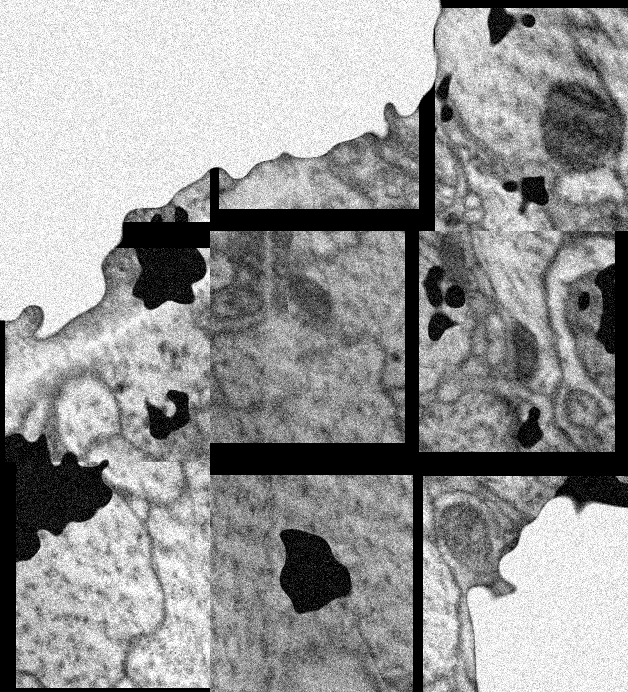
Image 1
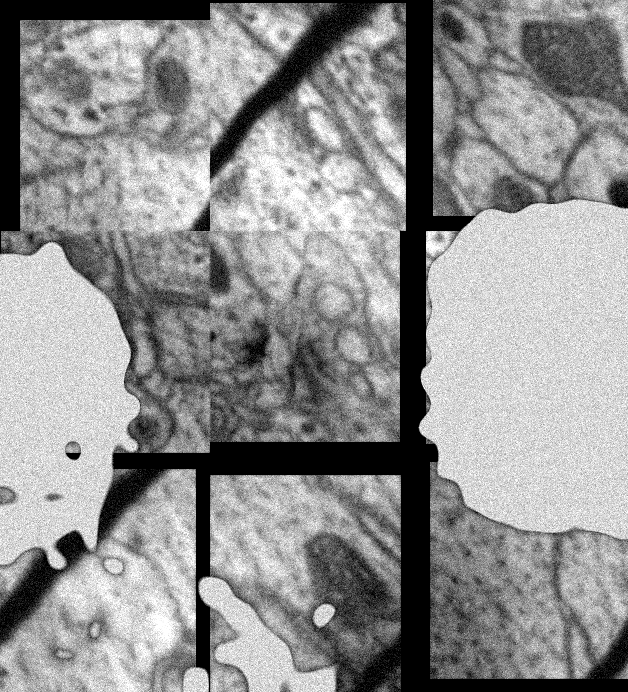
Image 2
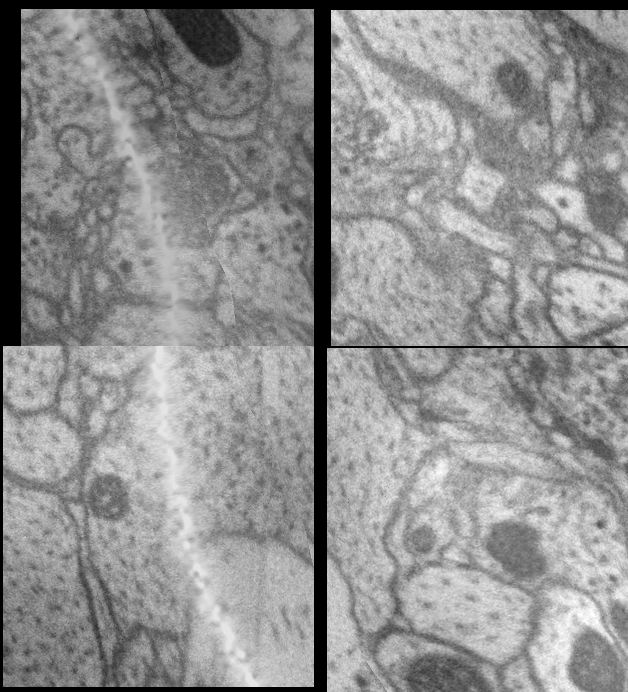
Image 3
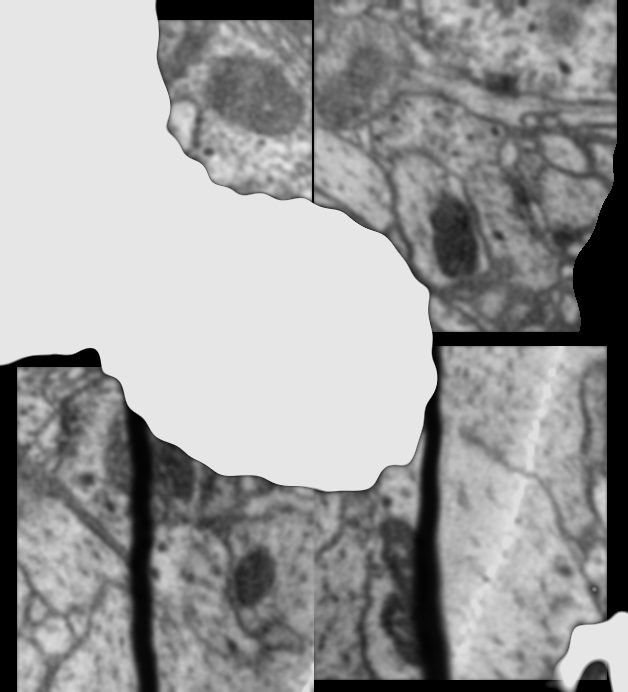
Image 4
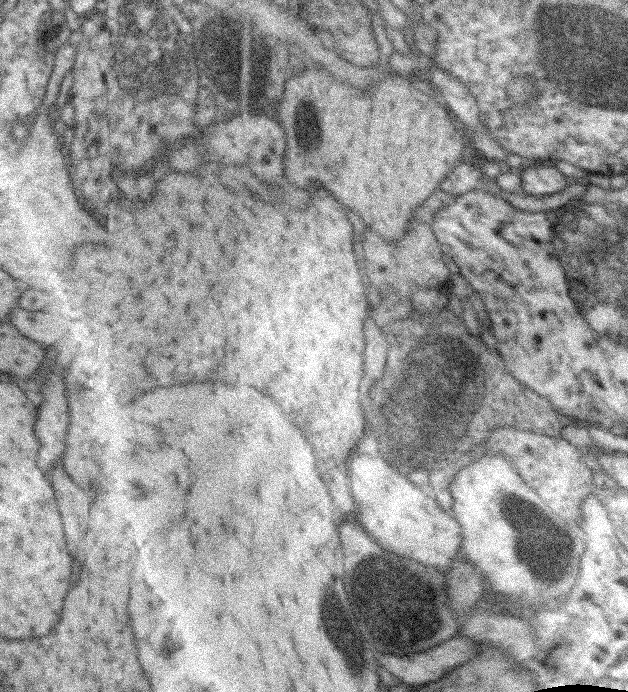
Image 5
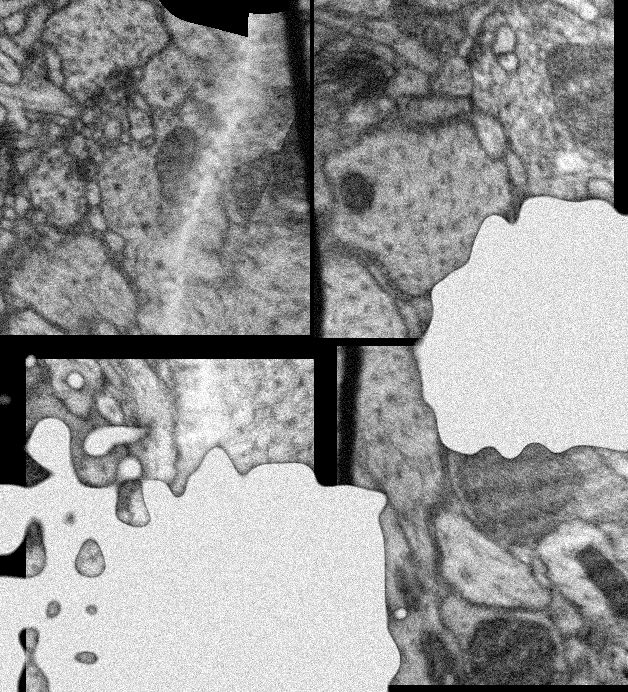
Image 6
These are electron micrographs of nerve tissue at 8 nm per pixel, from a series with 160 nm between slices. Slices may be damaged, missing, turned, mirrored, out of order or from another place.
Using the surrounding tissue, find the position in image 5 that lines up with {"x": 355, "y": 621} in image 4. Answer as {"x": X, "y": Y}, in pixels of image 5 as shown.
{"x": 128, "y": 616}

